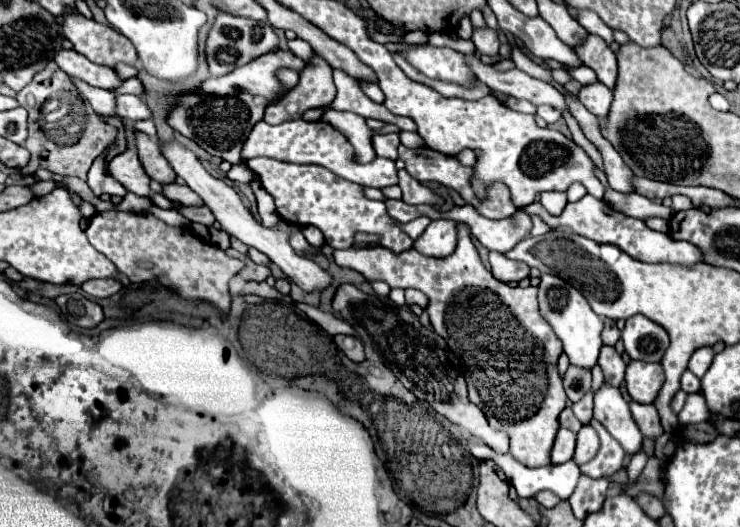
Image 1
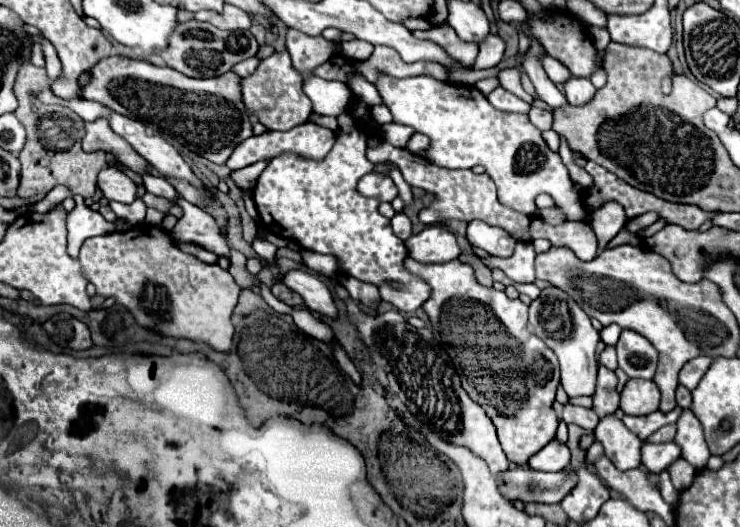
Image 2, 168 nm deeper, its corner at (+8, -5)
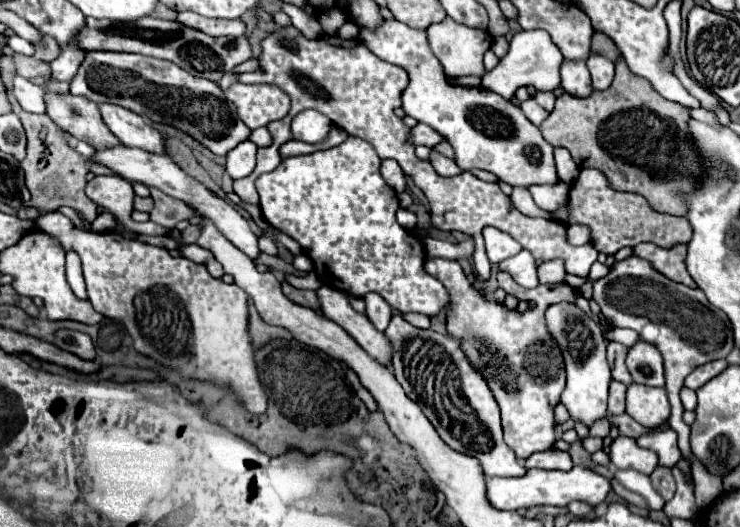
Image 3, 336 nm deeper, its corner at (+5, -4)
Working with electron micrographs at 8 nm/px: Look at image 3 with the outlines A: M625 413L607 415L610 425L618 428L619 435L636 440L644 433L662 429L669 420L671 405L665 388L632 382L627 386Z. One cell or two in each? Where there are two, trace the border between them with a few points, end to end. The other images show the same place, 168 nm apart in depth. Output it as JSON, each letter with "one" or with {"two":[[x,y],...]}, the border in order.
{"A":{"two":[[625,411],[642,426],[646,426],[650,430]]}}

